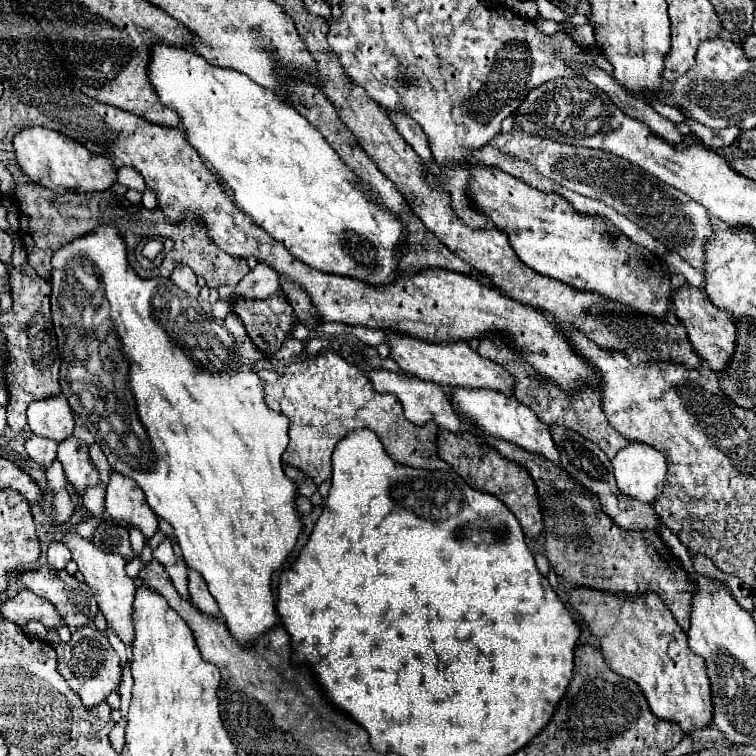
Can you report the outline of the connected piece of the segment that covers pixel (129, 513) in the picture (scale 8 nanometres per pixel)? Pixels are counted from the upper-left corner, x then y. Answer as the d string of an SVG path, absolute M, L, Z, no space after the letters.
M111 472L105 486L105 508L115 520L123 520L125 524L139 528L145 538L151 538L157 532L157 516L147 508L143 490L135 480L119 472Z

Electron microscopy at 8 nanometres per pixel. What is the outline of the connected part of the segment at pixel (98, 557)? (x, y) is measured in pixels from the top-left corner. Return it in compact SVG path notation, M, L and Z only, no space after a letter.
M67 530L63 542L67 544L67 548L73 554L73 560L79 566L79 572L85 576L85 584L91 588L99 610L103 612L107 626L121 638L121 642L125 646L131 646L135 640L135 628L133 628L133 600L135 600L135 580L125 572L125 560L119 554L107 554L101 552L93 542L83 540L81 536L77 536L75 530Z

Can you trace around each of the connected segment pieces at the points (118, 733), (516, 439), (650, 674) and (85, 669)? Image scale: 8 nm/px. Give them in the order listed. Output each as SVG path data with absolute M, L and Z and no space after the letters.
M121 718L121 720L115 724L115 728L109 732L109 742L111 742L111 746L113 746L113 750L115 750L117 754L121 754L121 750L123 750L123 734L125 734L125 726L127 726L127 720Z
M457 388L451 394L451 404L457 412L467 414L467 418L471 422L475 422L479 428L483 428L487 434L513 442L519 448L537 454L549 462L553 462L555 466L559 466L563 470L563 464L559 460L559 452L551 440L549 428L535 416L535 412L531 412L531 408L527 408L525 404L519 404L517 398L503 398L501 392L485 392L485 390L467 390L467 388Z
M573 588L569 592L569 604L581 614L591 634L599 640L599 650L609 668L639 684L657 718L679 724L685 734L689 734L693 726L707 728L713 724L711 684L705 660L691 652L687 634L679 628L659 596L647 594L629 598L589 588Z
M91 626L77 628L71 640L67 644L59 644L55 650L57 650L57 672L69 682L71 690L81 696L81 702L85 706L95 706L103 702L121 682L119 656L111 648L109 640Z

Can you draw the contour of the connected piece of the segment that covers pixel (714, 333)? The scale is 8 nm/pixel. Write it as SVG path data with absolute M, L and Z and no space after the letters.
M683 286L673 294L673 308L679 322L687 328L689 342L697 352L697 356L705 360L709 370L713 370L715 374L725 372L727 364L733 358L735 340L737 340L737 328L731 316L727 316L727 312L723 312L721 308L715 308L699 288L691 288L691 286Z

